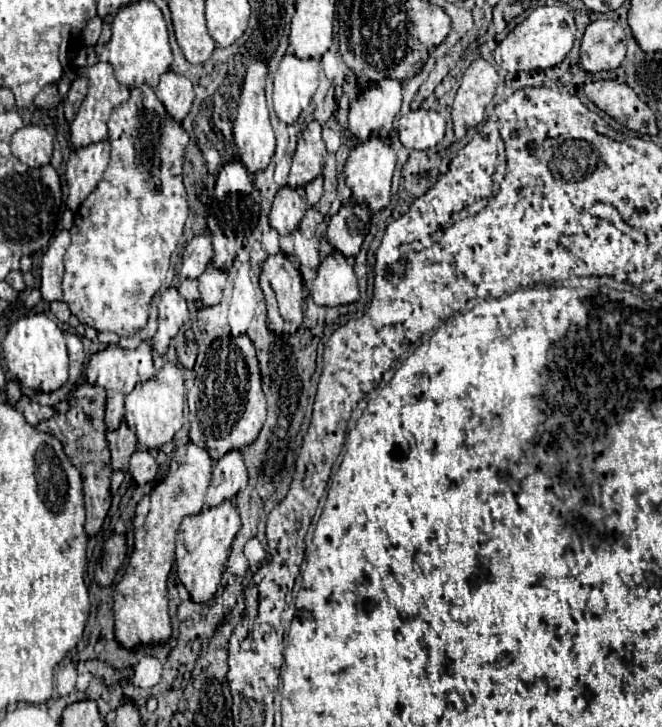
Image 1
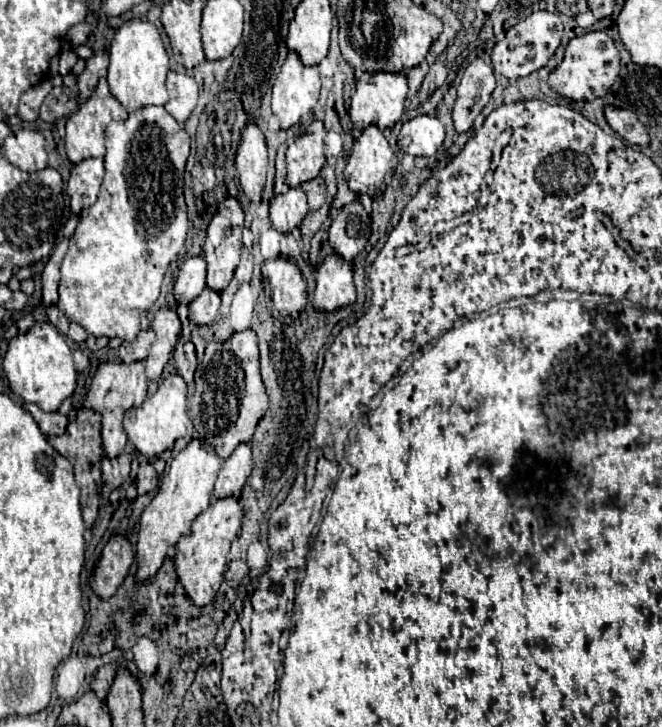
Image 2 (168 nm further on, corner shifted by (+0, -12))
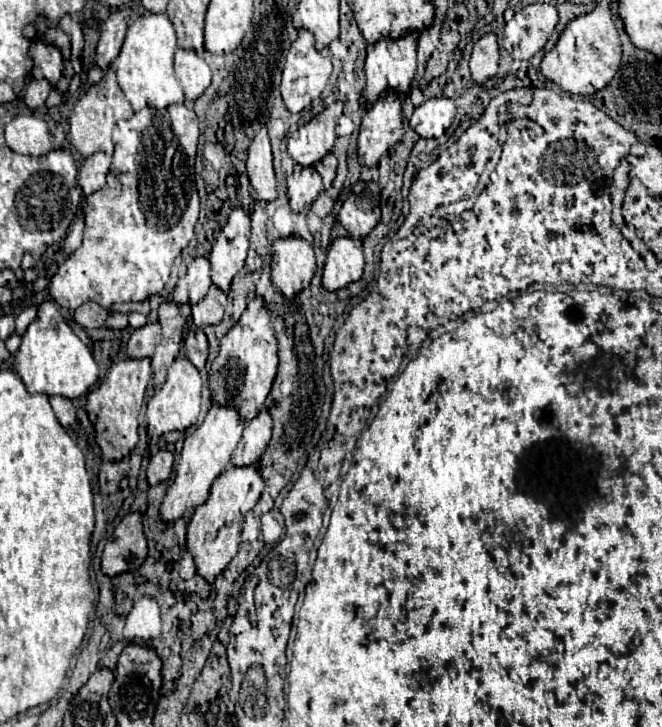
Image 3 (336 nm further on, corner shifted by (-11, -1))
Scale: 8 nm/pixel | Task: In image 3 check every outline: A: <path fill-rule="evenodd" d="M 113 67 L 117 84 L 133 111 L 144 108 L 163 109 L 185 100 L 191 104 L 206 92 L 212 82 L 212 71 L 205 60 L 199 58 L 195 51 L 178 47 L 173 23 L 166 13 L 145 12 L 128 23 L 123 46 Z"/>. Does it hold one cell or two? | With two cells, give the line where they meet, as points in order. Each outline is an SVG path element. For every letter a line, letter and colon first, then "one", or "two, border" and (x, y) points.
A: two, border (178, 47), (173, 54), (173, 71), (185, 99)

